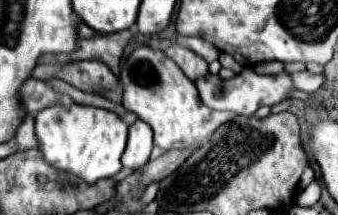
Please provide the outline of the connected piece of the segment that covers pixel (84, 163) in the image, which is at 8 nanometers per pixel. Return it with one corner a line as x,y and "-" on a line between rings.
53,105
47,109
41,109
35,117
35,133
39,137
41,143
41,153
45,157
45,161
49,161
49,165
53,165
55,169
65,169
89,183
95,183
99,179
107,179
113,177
123,165
121,165
121,153
125,149
127,143
127,123
117,117
115,113
107,111
107,109
99,109
99,107
87,107
87,105

